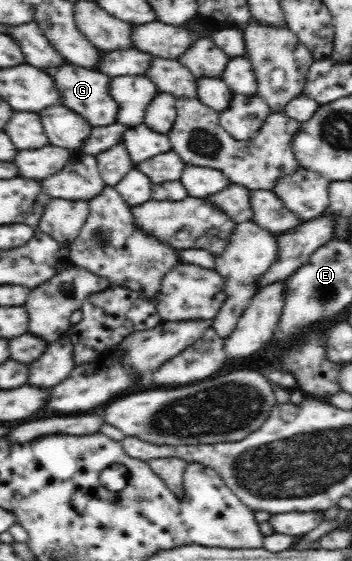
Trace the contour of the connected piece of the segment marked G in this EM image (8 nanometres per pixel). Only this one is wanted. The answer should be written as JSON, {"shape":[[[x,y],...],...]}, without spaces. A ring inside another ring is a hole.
{"shape":[[[70,64],[46,68],[46,72],[54,78],[56,89],[58,89],[59,94],[61,94],[61,105],[78,113],[78,115],[86,120],[86,123],[90,123],[90,126],[108,126],[117,122],[118,104],[116,104],[110,94],[108,94],[110,78],[108,78],[106,74]]]}

